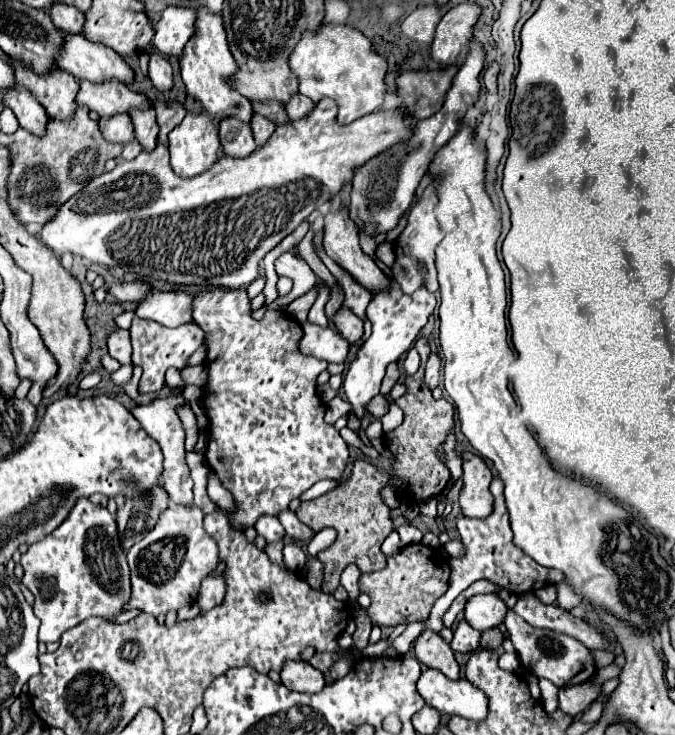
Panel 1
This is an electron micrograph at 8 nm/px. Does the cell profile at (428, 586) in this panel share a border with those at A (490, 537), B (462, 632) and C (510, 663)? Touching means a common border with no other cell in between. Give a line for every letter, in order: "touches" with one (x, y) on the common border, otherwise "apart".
A: touches (438, 597)
B: apart
C: apart

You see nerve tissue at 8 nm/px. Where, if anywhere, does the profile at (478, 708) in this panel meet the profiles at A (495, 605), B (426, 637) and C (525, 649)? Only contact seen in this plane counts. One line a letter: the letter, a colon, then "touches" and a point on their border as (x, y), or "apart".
A: apart
B: touches (441, 673)
C: apart

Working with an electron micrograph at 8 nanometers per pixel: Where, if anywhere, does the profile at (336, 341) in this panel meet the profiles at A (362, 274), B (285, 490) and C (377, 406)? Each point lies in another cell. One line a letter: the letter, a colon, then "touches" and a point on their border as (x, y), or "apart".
A: apart
B: touches (304, 353)
C: apart

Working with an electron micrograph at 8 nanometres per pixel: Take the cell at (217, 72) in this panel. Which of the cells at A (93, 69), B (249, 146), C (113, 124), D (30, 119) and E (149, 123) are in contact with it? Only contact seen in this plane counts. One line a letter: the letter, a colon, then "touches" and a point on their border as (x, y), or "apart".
A: apart
B: touches (237, 119)
C: apart
D: apart
E: apart

